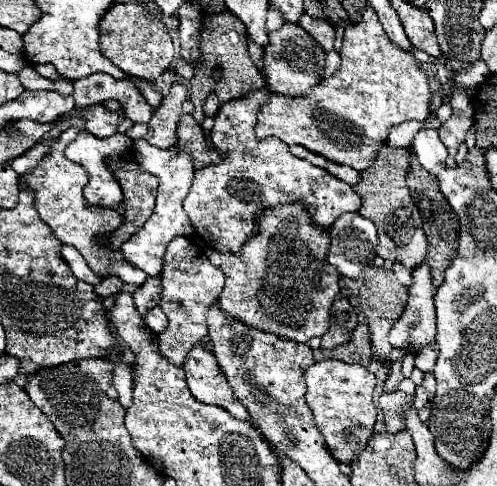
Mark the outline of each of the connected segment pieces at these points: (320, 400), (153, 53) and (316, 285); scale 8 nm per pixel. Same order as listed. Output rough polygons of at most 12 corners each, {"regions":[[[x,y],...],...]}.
{"regions":[[[326,359],[304,371],[306,403],[338,463],[376,423],[376,377]],[[118,3],[100,49],[128,75],[156,81],[174,55],[150,3]],[[300,203],[264,209],[240,255],[206,251],[230,321],[306,343],[340,273]]]}

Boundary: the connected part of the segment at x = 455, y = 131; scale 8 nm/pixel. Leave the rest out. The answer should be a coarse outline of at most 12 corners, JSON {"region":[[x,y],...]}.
{"region":[[466,91],[450,97],[452,115],[440,127],[450,153],[448,167],[474,125],[474,107]]}

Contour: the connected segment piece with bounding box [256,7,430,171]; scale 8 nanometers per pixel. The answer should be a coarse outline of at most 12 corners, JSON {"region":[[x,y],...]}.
{"region":[[372,7],[344,31],[340,69],[274,93],[274,135],[364,171],[394,125],[430,115],[414,55]]}

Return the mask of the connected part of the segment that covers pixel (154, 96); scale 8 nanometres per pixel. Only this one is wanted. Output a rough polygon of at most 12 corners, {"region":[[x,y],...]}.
{"region":[[146,83],[138,85],[144,99],[156,107],[162,101],[160,91]]}

